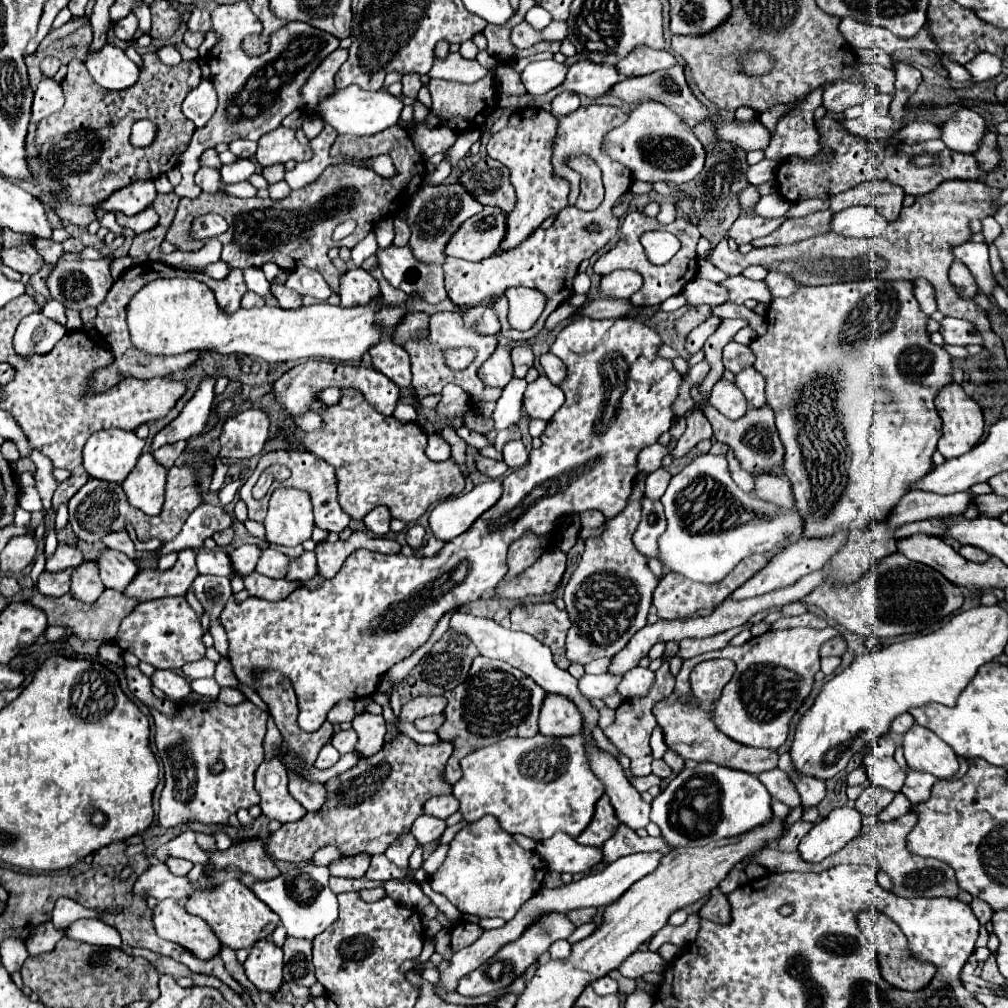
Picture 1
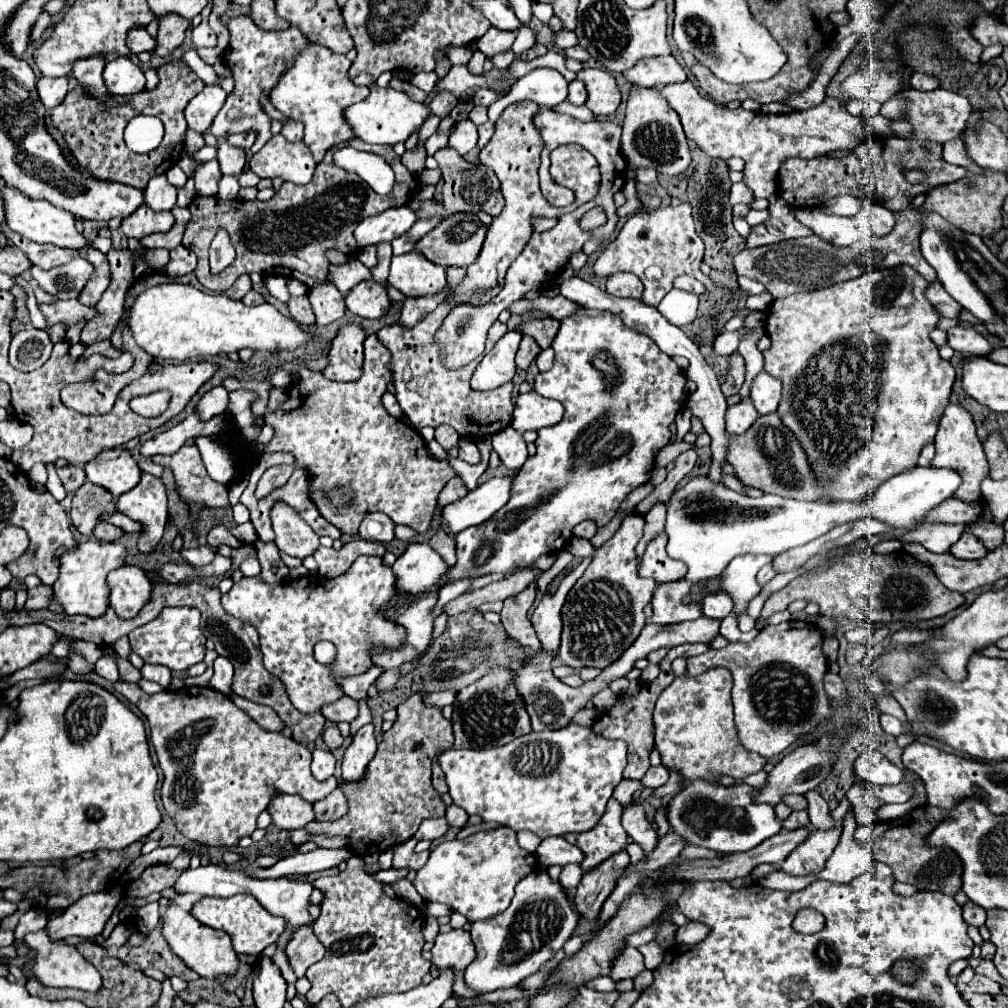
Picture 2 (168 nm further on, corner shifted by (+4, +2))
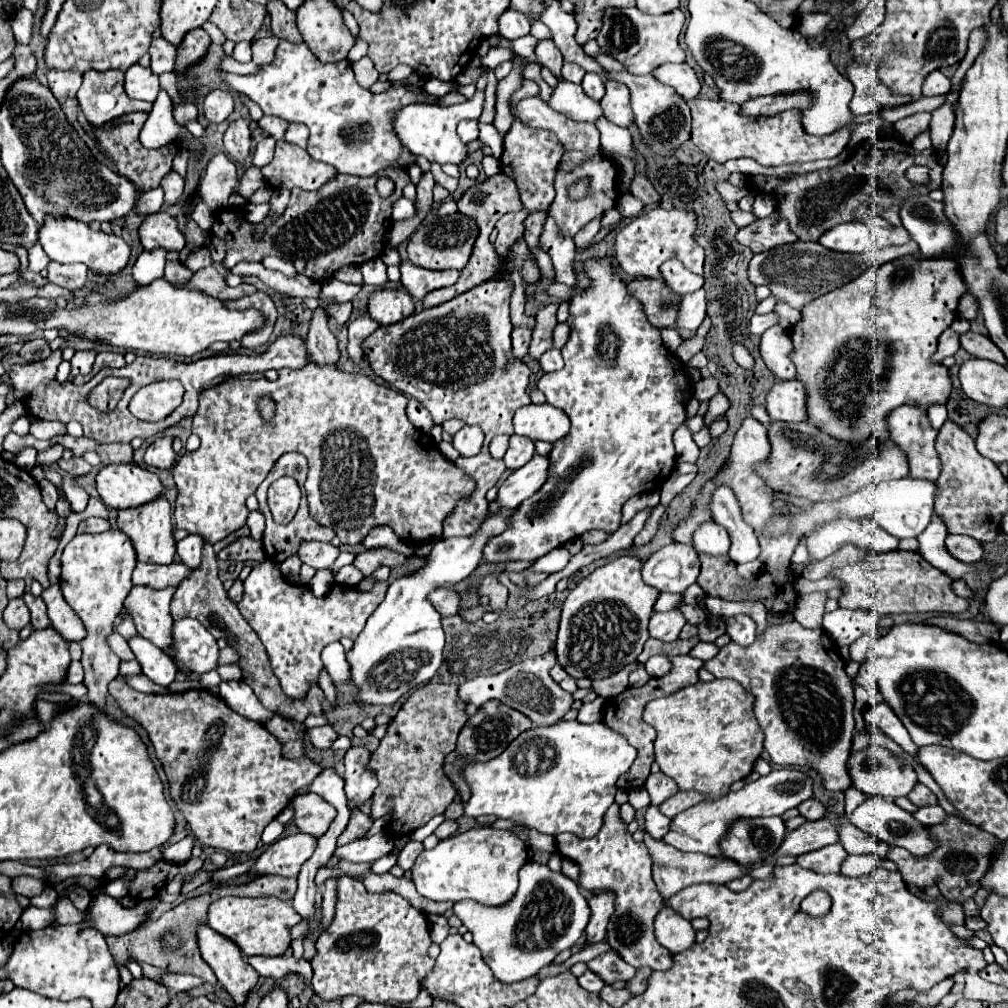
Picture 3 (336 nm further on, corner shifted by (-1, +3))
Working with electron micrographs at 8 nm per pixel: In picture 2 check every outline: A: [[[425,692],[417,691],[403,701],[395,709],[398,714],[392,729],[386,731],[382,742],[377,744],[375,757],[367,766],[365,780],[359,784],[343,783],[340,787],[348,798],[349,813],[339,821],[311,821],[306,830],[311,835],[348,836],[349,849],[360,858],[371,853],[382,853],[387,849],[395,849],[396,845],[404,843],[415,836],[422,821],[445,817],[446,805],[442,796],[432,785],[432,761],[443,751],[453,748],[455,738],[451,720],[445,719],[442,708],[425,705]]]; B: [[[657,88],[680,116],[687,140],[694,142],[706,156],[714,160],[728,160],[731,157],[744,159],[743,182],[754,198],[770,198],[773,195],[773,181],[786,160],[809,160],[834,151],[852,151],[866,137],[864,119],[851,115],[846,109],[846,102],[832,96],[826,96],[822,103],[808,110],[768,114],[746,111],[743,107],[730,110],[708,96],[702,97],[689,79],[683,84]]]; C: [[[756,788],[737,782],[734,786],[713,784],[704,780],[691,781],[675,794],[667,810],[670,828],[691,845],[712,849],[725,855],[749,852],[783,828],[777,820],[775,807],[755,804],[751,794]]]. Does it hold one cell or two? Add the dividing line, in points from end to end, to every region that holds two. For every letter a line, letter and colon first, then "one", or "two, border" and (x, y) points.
A: one
B: one
C: one

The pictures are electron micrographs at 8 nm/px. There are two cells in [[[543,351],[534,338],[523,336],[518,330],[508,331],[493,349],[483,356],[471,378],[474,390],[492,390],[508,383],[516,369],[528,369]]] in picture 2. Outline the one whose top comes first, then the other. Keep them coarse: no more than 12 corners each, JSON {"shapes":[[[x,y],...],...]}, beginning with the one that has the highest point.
{"shapes":[[[508,331],[483,356],[471,378],[474,390],[508,383],[523,334]],[[522,336],[515,363],[528,369],[543,351],[534,338]]]}

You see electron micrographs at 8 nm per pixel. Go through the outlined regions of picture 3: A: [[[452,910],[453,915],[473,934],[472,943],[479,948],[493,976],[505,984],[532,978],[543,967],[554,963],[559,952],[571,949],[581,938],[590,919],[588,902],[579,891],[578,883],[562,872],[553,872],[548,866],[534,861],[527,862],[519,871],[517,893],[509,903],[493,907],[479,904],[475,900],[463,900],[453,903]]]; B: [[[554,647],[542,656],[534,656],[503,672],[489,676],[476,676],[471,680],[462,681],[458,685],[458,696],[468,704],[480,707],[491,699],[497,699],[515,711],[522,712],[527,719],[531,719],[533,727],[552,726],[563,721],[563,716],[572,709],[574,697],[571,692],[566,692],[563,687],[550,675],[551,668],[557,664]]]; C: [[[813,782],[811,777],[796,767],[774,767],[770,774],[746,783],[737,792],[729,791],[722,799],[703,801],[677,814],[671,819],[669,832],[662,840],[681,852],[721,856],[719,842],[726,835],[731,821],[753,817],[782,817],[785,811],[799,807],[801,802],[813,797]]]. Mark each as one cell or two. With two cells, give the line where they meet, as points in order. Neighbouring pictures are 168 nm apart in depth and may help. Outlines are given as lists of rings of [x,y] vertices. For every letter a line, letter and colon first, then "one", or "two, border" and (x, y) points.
A: one
B: one
C: one

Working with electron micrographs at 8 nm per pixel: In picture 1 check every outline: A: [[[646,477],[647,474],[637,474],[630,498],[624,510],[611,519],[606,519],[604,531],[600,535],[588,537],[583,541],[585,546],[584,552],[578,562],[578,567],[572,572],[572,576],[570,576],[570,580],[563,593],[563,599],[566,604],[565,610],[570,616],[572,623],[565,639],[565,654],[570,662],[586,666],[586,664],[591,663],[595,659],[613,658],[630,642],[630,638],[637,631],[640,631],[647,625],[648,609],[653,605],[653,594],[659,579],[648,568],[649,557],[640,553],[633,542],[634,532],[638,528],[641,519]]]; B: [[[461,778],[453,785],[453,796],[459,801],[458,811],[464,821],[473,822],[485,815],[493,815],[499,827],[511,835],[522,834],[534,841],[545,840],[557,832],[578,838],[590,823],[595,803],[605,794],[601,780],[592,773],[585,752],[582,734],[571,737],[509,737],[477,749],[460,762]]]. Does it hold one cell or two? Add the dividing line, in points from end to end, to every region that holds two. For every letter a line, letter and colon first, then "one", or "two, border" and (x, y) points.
A: one
B: one

